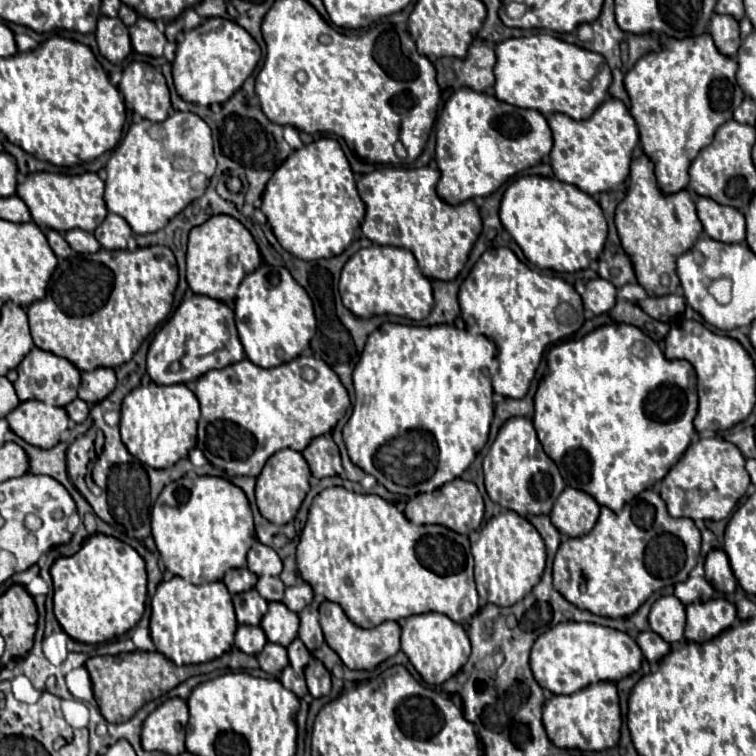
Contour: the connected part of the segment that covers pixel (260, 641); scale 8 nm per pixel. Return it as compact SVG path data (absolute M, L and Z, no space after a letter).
M238 625L236 631L236 647L248 655L260 653L260 649L266 645L266 633L260 627L252 625Z

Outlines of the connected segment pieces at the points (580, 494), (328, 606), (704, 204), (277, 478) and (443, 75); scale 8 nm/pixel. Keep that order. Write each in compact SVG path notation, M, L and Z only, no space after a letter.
M566 487L564 493L556 499L556 505L550 513L556 529L568 537L586 535L598 521L600 505L596 499L580 489Z
M322 601L320 603L320 625L324 631L326 643L338 653L338 657L342 659L342 663L348 669L372 671L384 659L388 659L400 651L400 625L396 621L384 621L372 629L362 629L348 619L348 615L342 611L342 607L338 603Z
M698 197L698 217L704 225L704 233L716 241L742 243L746 235L746 219L738 209L720 205L710 197Z
M292 449L276 451L266 461L262 473L258 475L258 483L256 483L256 503L258 503L262 517L266 517L268 521L272 521L276 525L284 525L284 523L292 521L310 489L308 477L310 477L310 469L308 469L308 463L304 461L302 453L292 451Z
M472 45L466 59L442 57L434 61L438 71L438 85L442 89L470 87L474 91L490 91L494 85L496 55L488 45Z

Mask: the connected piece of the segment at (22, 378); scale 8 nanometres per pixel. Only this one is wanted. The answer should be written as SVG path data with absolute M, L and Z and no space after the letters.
M34 347L18 365L18 379L14 383L14 389L20 397L20 401L38 399L38 401L46 401L46 403L64 407L78 397L78 385L80 385L80 371L74 367L74 363L70 363L64 357L58 357L54 353Z

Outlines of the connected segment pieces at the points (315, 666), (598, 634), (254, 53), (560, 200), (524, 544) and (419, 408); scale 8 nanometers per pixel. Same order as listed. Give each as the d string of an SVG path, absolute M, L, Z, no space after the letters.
M312 657L312 661L308 663L306 667L306 683L308 683L308 689L312 693L312 697L322 697L322 695L328 695L330 693L330 671L324 667L324 663L316 657Z
M562 621L550 631L542 633L530 655L530 667L536 681L550 689L556 695L570 695L578 689L584 689L596 681L620 681L630 673L638 671L642 665L642 651L636 641L618 629L594 625L594 623L576 623Z
M220 17L202 19L198 27L184 31L182 41L176 45L176 59L172 63L174 87L184 101L198 105L226 103L254 71L260 57L262 51L258 43L234 21L224 21Z
M524 175L510 183L502 195L500 221L534 267L558 273L586 269L600 255L608 233L602 209L588 193L540 175Z
M504 509L498 517L492 517L480 531L480 539L472 545L474 555L474 575L480 595L500 607L510 607L532 591L540 581L546 565L546 549L536 527L518 515L516 511Z
M384 323L380 325L380 329L376 329L366 345L364 345L364 353L354 369L354 391L355 401L353 403L352 415L346 423L346 427L342 429L344 433L344 443L348 449L348 455L352 459L354 465L358 465L360 469L364 469L366 473L374 475L378 479L378 483L382 483L388 491L392 493L400 493L406 497L414 497L418 493L432 493L434 489L442 487L444 483L460 477L468 465L474 461L476 453L486 445L488 441L488 431L490 431L490 421L494 415L494 401L492 401L492 377L490 377L490 365L494 361L494 353L496 353L496 345L492 345L492 341L488 341L488 337L484 335L474 335L466 329L458 329L456 325L432 325L432 327L422 327L422 325L402 325L402 323Z

